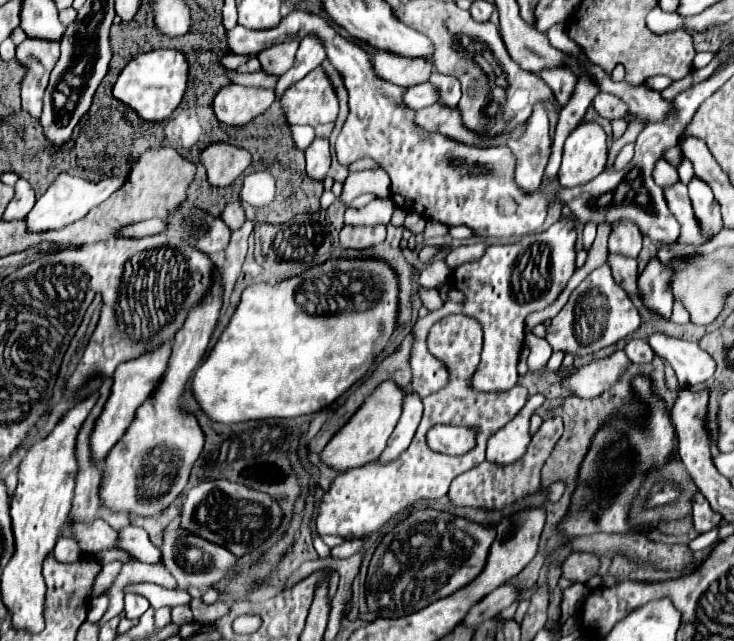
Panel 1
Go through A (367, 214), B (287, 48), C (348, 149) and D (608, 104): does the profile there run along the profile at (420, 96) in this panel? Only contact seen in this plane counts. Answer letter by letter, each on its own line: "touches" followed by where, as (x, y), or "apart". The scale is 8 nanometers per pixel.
A: apart
B: apart
C: touches (405, 103)
D: apart

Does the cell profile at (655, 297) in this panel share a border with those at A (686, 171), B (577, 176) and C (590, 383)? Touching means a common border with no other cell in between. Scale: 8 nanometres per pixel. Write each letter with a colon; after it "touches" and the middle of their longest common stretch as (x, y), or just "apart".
A: apart
B: apart
C: apart

